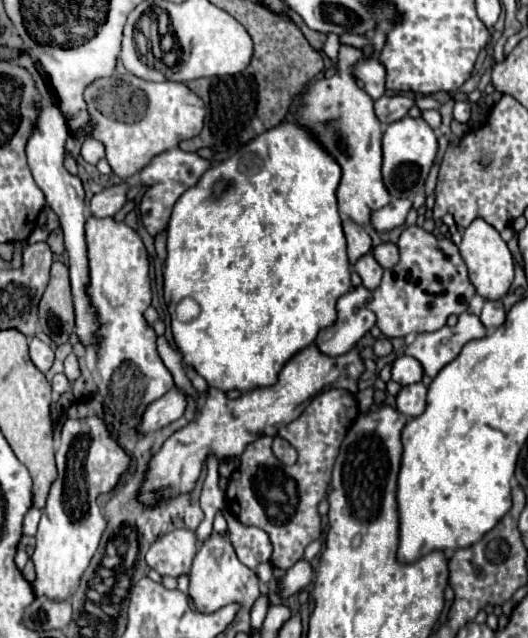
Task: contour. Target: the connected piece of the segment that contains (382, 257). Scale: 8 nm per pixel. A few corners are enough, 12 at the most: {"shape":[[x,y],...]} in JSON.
{"shape":[[381,243],[373,257],[385,269],[399,263],[399,249]]}

